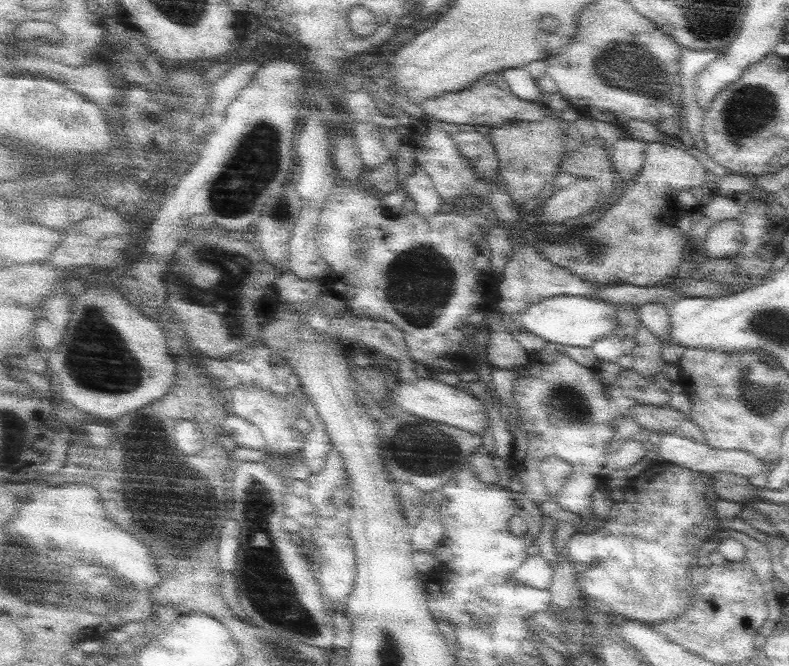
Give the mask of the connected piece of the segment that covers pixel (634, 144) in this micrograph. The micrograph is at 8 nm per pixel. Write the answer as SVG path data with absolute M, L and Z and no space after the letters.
M626 135L618 139L610 151L614 173L628 185L644 165L648 142Z

